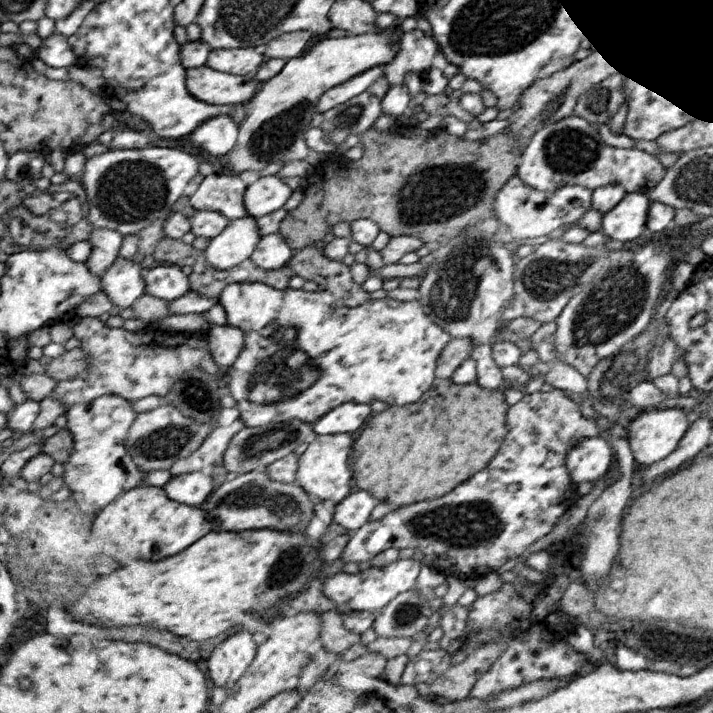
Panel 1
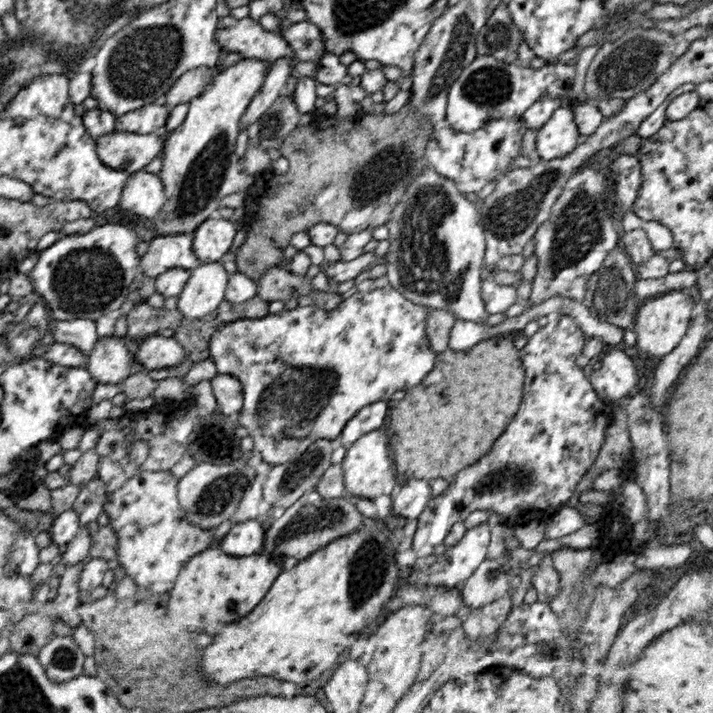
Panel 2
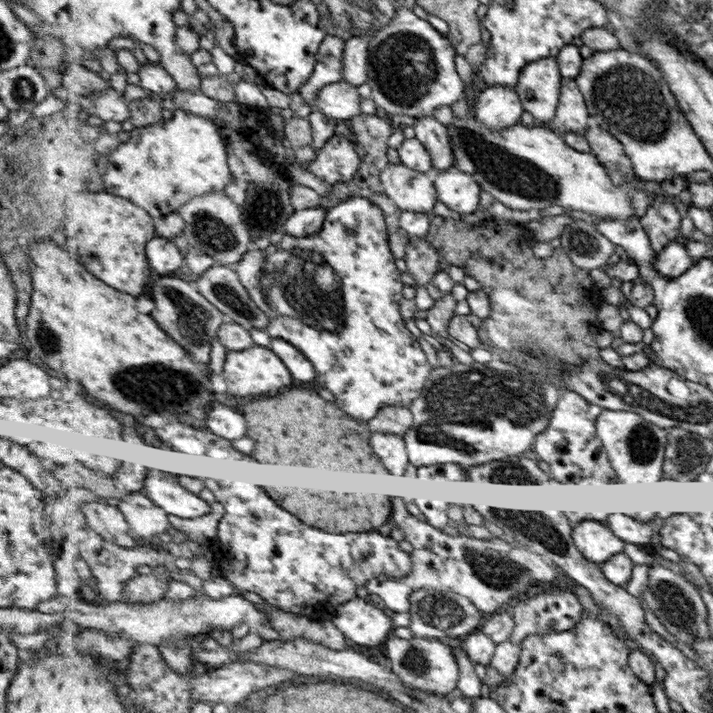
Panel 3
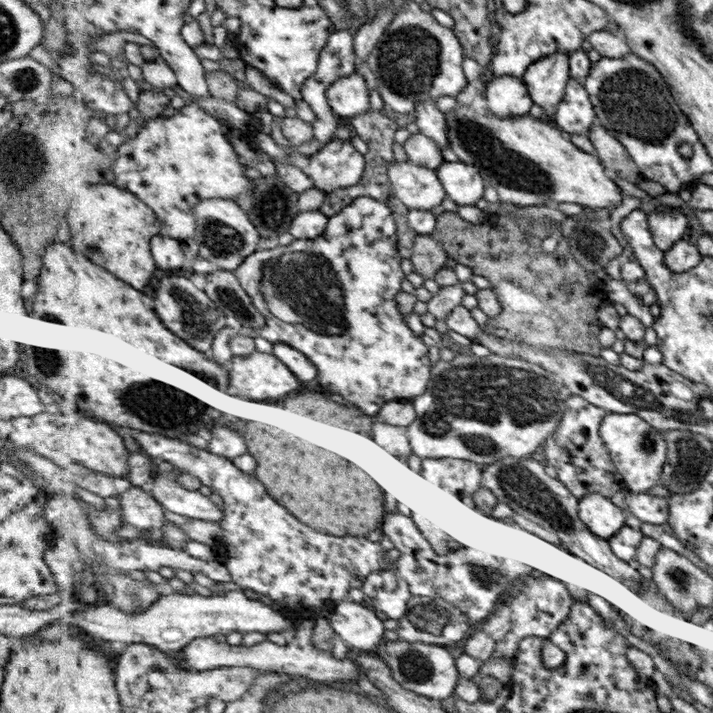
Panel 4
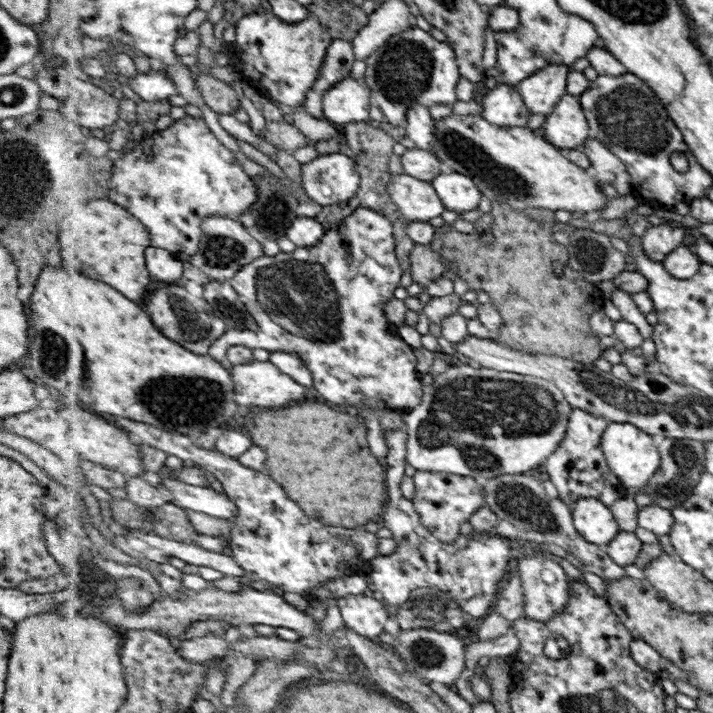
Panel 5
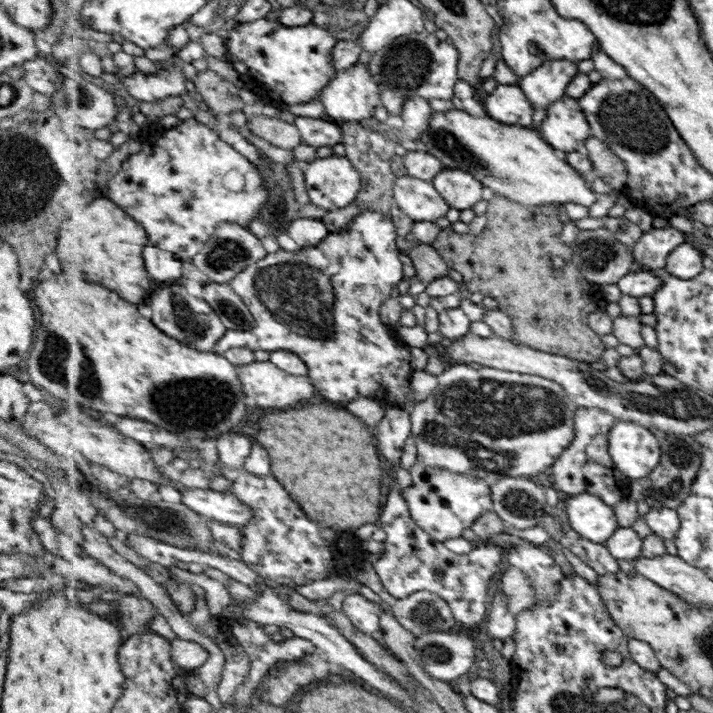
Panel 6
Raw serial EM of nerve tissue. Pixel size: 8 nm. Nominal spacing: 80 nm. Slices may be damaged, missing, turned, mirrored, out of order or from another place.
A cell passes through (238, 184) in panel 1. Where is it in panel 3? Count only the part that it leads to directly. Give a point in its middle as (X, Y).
(436, 137)

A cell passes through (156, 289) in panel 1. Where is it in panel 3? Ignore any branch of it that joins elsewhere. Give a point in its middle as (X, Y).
(337, 162)

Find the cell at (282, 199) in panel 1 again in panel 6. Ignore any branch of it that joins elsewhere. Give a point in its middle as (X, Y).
(461, 189)

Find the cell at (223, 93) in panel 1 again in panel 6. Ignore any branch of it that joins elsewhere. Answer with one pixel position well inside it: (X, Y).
(546, 84)

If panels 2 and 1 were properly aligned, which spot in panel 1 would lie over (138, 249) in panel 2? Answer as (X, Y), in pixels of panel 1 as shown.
(189, 180)

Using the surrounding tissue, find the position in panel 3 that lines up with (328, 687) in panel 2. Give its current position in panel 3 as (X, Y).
(25, 359)

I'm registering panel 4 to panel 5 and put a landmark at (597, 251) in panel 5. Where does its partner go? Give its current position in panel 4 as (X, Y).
(601, 242)

